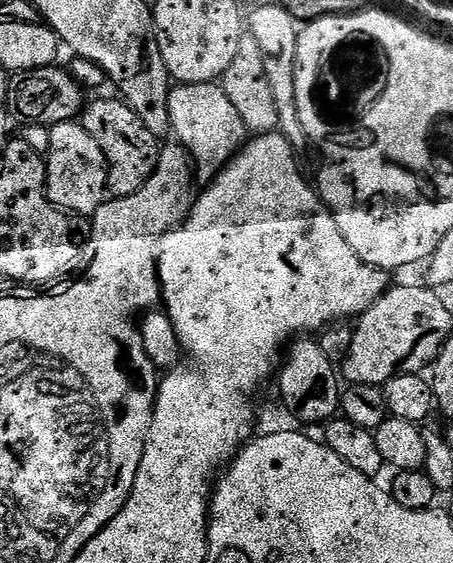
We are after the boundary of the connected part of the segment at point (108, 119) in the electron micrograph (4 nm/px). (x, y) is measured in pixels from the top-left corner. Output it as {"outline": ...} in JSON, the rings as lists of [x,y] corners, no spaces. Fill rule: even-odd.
{"outline":[[[92,100],[84,105],[79,123],[85,127],[87,134],[91,134],[91,138],[95,138],[95,142],[99,142],[99,150],[103,150],[105,167],[109,169],[108,195],[116,198],[135,194],[135,190],[143,190],[147,178],[151,178],[157,168],[157,159],[162,149],[159,137],[143,126],[139,114],[135,114],[135,110],[124,100]]]}

